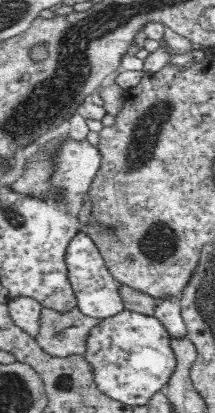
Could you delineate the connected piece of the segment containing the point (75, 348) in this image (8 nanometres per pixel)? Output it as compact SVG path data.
M43 307L40 313L40 331L34 338L52 356L82 354L87 334L98 323L100 320L82 314L77 307L62 314Z

